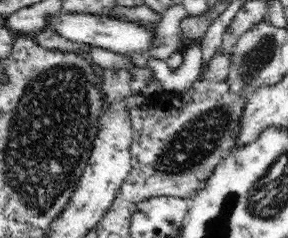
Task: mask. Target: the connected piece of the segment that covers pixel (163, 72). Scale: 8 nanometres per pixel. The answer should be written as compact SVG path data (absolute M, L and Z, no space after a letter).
M200 47L187 48L182 57L183 63L175 71L171 71L164 60L146 55L148 67L152 69L155 80L177 91L187 89L197 80L197 77L200 77L202 71L203 59Z

